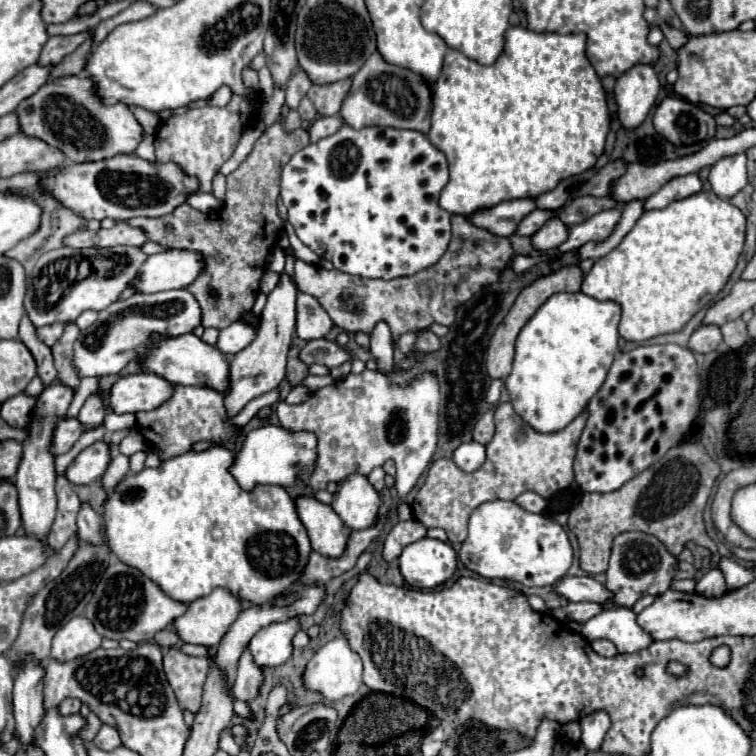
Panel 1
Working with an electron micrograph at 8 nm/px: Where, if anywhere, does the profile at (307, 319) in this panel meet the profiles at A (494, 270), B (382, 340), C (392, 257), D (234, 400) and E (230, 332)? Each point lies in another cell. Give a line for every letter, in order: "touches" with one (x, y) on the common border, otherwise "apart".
A: touches (318, 303)
B: apart
C: apart
D: touches (295, 312)
E: apart

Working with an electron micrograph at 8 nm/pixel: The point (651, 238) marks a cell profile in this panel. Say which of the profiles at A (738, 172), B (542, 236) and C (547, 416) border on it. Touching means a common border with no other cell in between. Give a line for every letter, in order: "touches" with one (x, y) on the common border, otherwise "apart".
A: touches (718, 195)
B: apart
C: touches (606, 300)

